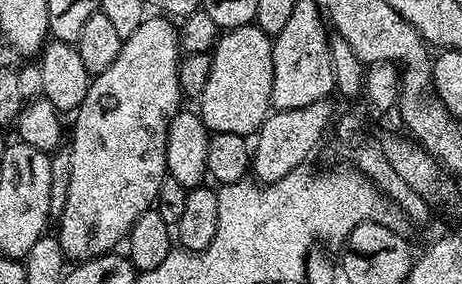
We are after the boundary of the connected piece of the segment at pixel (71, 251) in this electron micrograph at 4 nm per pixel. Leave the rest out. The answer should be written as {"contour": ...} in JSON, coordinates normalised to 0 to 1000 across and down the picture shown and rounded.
{"contour":[[[359,60],[333,63],[342,67],[310,67],[303,102],[264,144],[260,201],[225,257],[197,275],[190,342],[182,342],[158,408],[160,479],[147,507],[156,567],[147,708],[121,803],[145,915],[175,919],[240,894],[253,873],[247,866],[279,831],[294,775],[335,725],[351,634],[361,627],[359,472],[396,359],[385,282],[390,169],[379,85],[368,85],[374,77]]]}

